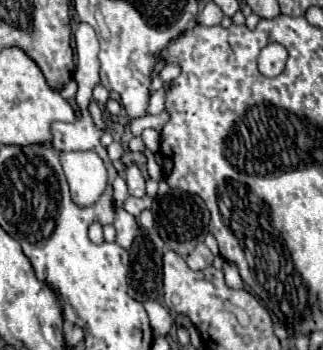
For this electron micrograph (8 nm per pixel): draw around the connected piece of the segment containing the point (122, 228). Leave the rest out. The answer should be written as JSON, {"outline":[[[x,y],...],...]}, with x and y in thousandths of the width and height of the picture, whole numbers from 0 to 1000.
{"outline":[[[356,594],[356,634],[350,634],[350,646],[356,646],[356,657],[362,657],[362,686],[356,686],[356,691],[362,691],[375,709],[399,714],[406,697],[412,697],[412,680],[418,680],[424,663],[430,663],[424,629],[418,629],[399,606],[387,606],[381,594]]]}

